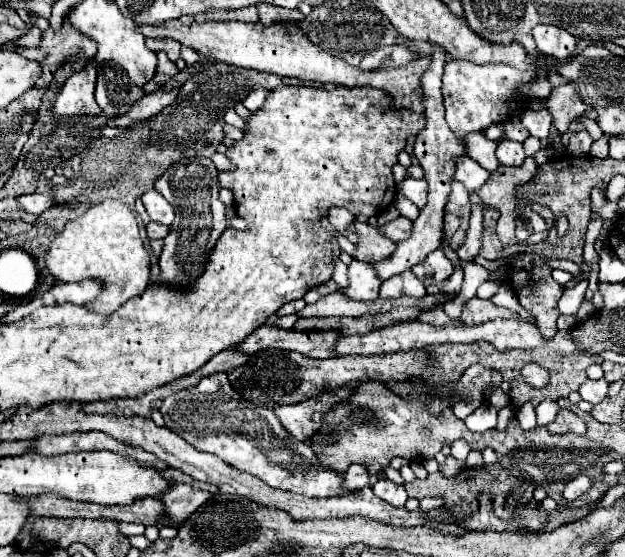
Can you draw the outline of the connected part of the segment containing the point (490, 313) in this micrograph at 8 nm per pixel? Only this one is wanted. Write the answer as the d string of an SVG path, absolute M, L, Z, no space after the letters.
M472 298L464 304L462 308L462 316L460 320L464 324L480 324L480 322L488 322L492 318L500 318L508 314L506 308L500 308L496 304L492 304L490 300L480 300L480 298Z

